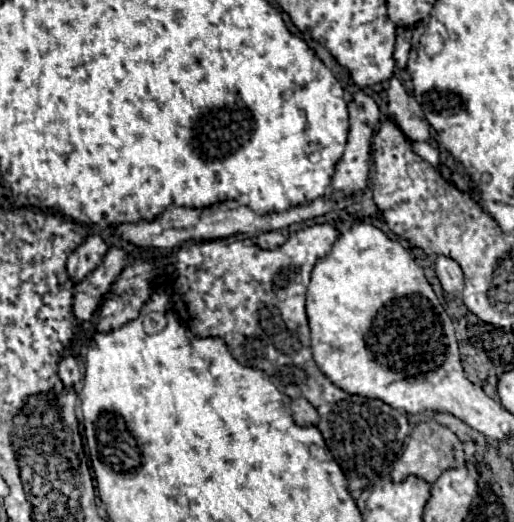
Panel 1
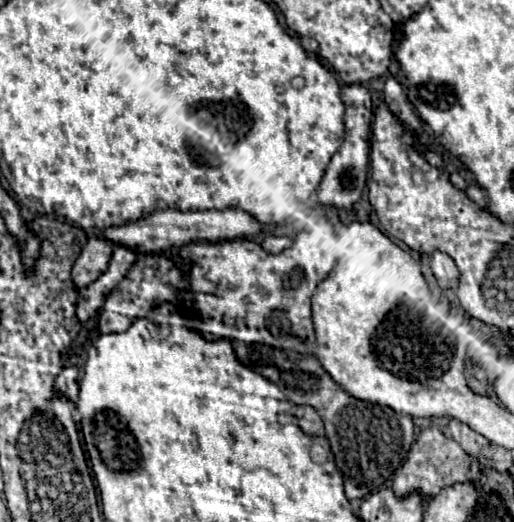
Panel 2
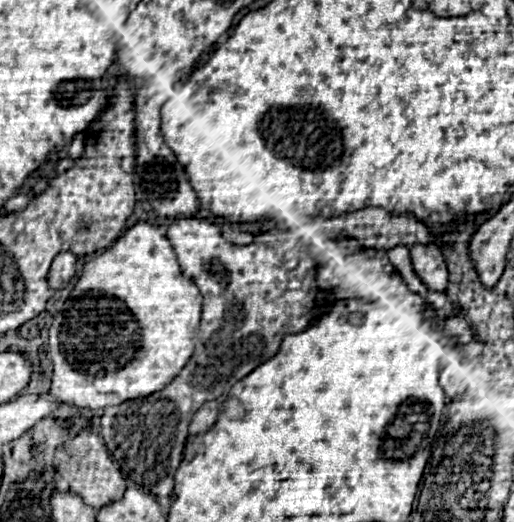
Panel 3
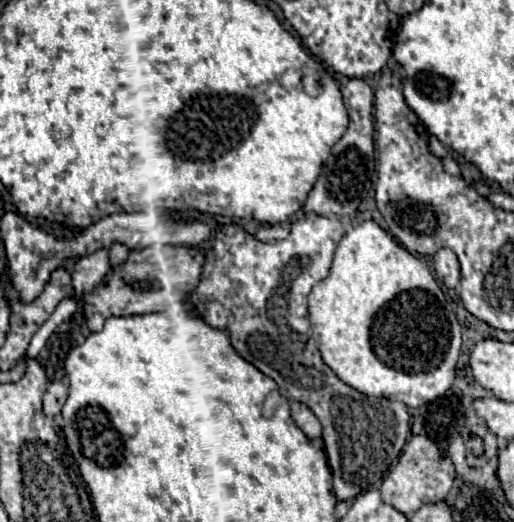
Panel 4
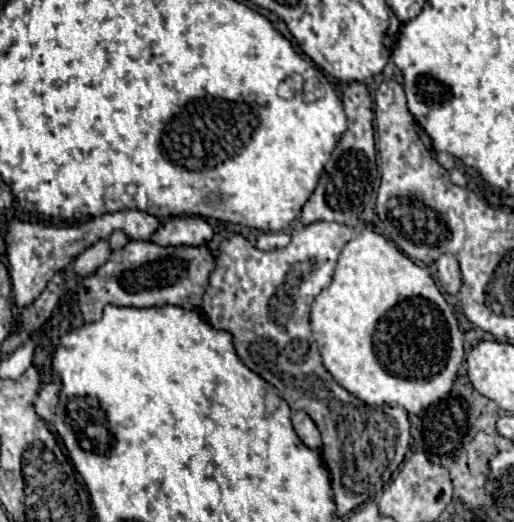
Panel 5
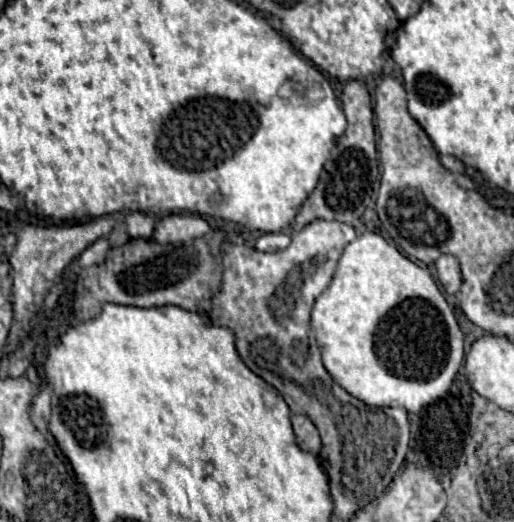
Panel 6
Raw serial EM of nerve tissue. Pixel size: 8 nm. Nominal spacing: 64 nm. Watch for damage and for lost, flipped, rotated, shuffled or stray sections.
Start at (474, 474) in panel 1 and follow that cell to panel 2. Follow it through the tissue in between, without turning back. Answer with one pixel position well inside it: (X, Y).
(446, 519)

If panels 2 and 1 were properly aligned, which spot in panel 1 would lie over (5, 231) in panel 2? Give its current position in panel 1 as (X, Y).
(0, 227)

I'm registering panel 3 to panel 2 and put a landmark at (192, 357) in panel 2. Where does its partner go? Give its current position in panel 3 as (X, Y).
(323, 349)

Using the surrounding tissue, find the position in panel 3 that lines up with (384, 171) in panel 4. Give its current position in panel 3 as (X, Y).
(125, 174)

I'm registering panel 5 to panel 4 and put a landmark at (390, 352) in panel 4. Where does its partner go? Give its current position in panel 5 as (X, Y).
(391, 359)

